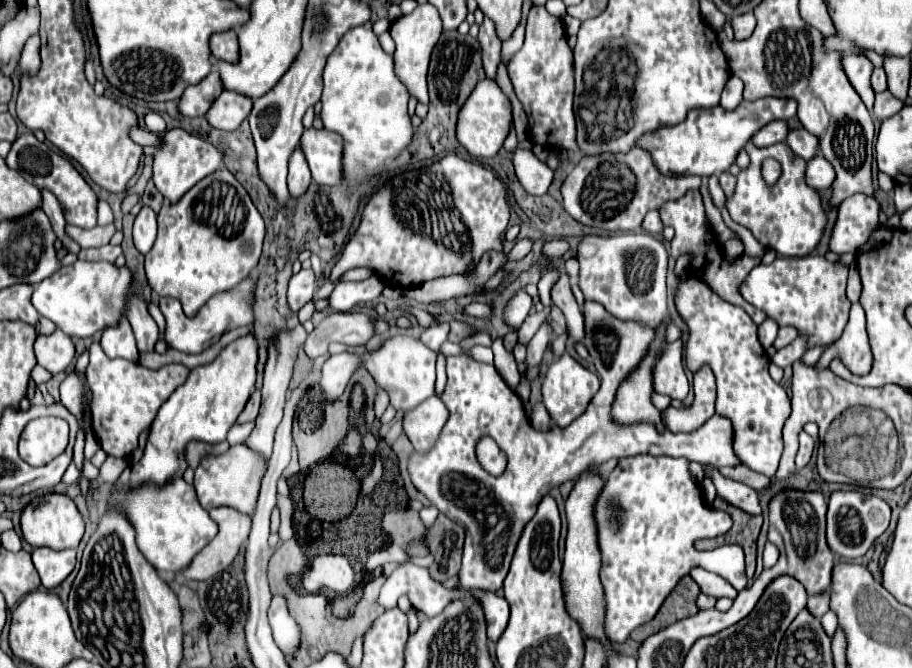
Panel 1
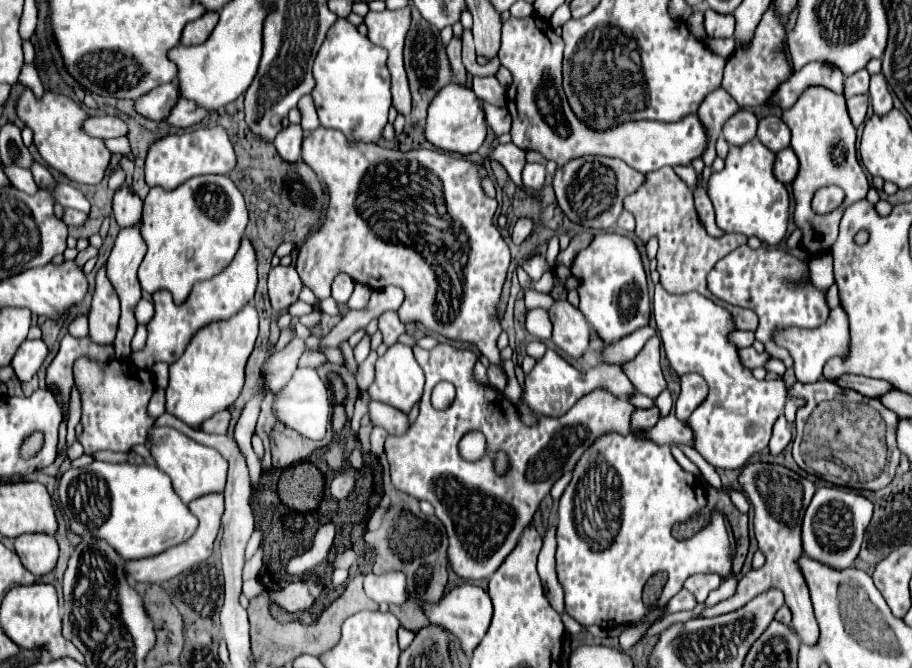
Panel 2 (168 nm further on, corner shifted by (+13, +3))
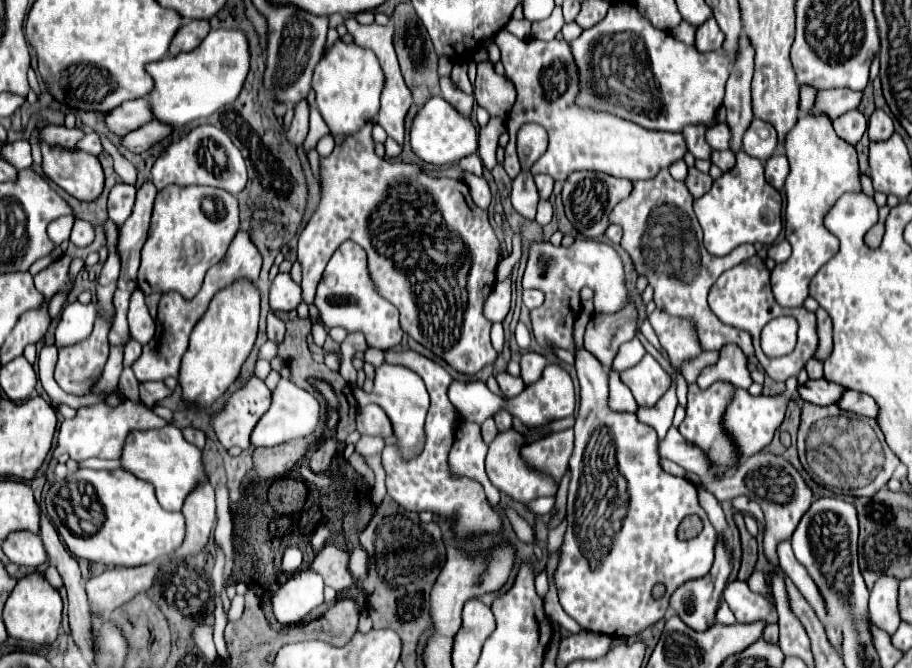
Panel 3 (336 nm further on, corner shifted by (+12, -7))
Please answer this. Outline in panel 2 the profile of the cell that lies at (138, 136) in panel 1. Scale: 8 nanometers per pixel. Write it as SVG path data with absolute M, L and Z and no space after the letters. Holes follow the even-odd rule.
M92 116L84 122L84 130L96 138L128 136L128 124L118 116Z

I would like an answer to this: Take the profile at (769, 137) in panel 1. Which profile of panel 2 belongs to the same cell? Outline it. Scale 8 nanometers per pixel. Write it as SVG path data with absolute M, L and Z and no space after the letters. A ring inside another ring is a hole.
M738 110L730 120L724 124L724 138L732 146L744 146L748 140L756 138L756 124L758 118L748 110Z

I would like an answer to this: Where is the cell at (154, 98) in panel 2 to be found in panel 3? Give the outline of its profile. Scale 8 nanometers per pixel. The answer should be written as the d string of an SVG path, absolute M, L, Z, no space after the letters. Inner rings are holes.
M145 98L123 102L121 106L109 110L103 114L107 128L115 136L125 136L131 130L137 130L139 126L147 124L151 120L151 108Z

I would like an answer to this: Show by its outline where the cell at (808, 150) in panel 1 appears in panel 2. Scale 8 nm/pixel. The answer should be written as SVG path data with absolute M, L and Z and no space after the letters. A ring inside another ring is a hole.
M766 116L758 124L758 140L768 146L774 154L790 146L788 126L778 116Z

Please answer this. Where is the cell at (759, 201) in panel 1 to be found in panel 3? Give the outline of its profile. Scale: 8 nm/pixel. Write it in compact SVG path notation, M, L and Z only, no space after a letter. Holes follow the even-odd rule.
M737 152L737 164L713 182L703 198L693 202L697 220L703 228L703 244L713 256L727 256L741 244L773 244L781 232L781 194L767 184L763 176L763 162Z

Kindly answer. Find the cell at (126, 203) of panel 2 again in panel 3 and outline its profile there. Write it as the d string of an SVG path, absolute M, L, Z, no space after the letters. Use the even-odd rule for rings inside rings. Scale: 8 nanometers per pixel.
M123 182L113 186L113 190L109 194L109 218L117 226L121 226L129 218L133 204L135 204L135 190L137 190L135 186L123 184Z

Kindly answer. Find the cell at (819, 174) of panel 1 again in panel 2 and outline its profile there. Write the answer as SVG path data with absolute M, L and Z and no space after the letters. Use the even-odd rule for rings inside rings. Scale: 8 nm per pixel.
M786 148L786 150L782 150L782 152L778 152L778 154L776 154L774 174L776 174L776 178L778 178L782 184L790 186L790 184L792 184L792 180L796 178L798 168L800 168L800 164L798 164L796 154L792 152L792 148Z

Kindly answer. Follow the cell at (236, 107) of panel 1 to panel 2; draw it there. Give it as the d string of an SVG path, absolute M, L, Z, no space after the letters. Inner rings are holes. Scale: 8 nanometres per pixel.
M180 100L174 108L172 108L172 112L170 112L170 116L166 118L172 126L178 126L178 128L186 128L186 126L194 126L194 124L198 124L198 122L202 122L204 118L208 118L210 116L210 112L206 110L206 108L200 108L198 104L192 104L192 100Z

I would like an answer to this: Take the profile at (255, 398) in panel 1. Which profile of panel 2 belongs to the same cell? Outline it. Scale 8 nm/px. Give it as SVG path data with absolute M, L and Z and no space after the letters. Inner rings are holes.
M224 410L224 412L218 412L218 416L208 418L202 424L202 430L204 432L214 432L214 434L226 434L228 426L230 426L230 410Z

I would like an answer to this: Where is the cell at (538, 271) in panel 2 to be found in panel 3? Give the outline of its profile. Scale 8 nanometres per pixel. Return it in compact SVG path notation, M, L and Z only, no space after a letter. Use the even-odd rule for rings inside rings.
M577 238L569 248L553 246L551 242L529 244L529 262L523 274L523 288L537 288L545 294L543 306L531 310L531 332L541 348L563 348L575 352L573 324L581 312L579 292L583 286L593 288L596 313L615 314L623 310L627 286L621 258L613 246L593 238Z

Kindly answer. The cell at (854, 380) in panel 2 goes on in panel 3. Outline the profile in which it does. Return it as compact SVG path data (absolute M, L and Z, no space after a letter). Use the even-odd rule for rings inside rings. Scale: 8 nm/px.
M825 378L821 380L807 380L805 384L801 384L797 388L799 398L803 402L811 402L817 406L827 406L831 402L837 402L843 394L843 388L833 384L833 382L825 382Z

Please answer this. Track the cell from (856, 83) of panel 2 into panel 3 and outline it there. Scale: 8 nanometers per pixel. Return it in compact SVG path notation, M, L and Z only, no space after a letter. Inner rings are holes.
M833 88L833 90L817 90L815 104L811 108L811 114L825 114L827 118L835 120L837 116L855 110L861 102L861 92L849 90L849 88Z

